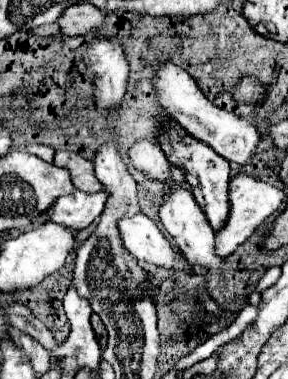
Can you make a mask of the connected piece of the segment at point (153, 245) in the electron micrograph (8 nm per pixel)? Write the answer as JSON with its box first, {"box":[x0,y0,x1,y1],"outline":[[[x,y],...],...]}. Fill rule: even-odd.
{"box":[119,213,197,273],"outline":[[[145,213],[119,219],[119,233],[125,249],[133,259],[165,269],[185,269],[189,273],[197,273],[195,267],[191,267],[183,257],[175,253],[155,221]]]}

